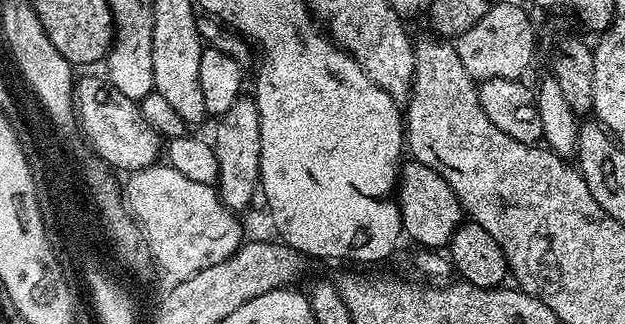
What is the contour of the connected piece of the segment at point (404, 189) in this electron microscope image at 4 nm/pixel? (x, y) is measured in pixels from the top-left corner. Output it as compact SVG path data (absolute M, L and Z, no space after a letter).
M409 160L399 171L399 185L395 197L401 207L401 228L404 237L421 248L445 248L463 221L461 201L455 196L451 184L422 162Z

